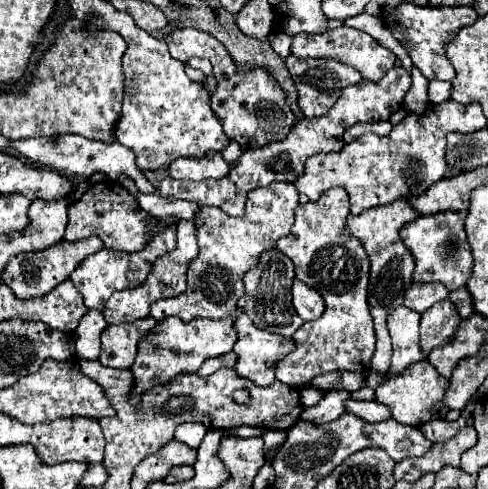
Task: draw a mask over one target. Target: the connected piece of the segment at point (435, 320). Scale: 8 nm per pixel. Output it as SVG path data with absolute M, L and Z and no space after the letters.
M442 300L432 310L426 310L420 320L420 348L424 356L430 354L432 348L448 342L460 324L460 316L450 300Z

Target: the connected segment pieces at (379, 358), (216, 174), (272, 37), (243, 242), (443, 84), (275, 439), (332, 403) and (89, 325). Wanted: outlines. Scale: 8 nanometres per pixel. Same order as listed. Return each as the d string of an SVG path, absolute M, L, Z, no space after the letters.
M396 200L386 206L370 208L360 216L352 216L352 214L348 216L348 230L356 238L360 238L372 264L368 304L370 304L370 314L374 318L374 328L376 328L376 352L372 356L370 368L376 370L378 374L388 374L390 356L392 356L392 342L390 342L390 334L386 328L386 318L394 308L402 306L404 292L412 284L412 272L414 272L414 258L400 238L400 228L416 218L420 218L420 214L412 208L412 204L408 204L408 200Z
M220 152L204 154L204 158L178 158L168 168L168 174L176 180L204 180L214 178L220 180L228 174L230 164L224 162Z
M272 32L272 34L268 34L268 40L270 40L272 48L274 48L282 58L286 58L286 56L290 54L290 42L292 42L292 36L290 36L290 34Z
M280 182L266 188L256 188L248 194L244 216L232 218L220 208L204 206L196 214L200 254L188 266L186 294L158 300L150 306L150 316L160 322L178 316L186 322L192 318L224 318L236 310L238 298L244 294L242 276L256 266L264 250L272 250L278 238L286 236L294 224L294 208L298 206L298 190L294 184Z
M432 80L428 85L428 98L433 104L440 104L450 99L452 85L446 81Z
M264 430L262 440L264 440L264 458L268 456L268 450L278 448L280 444L284 444L286 432L284 430Z
M330 390L318 406L312 408L304 408L302 410L302 420L306 422L314 422L314 424L326 424L332 422L336 418L340 418L340 414L344 414L344 402L350 398L350 392L346 390Z
M88 310L84 320L76 330L76 354L82 358L98 358L100 354L100 334L106 328L102 312Z

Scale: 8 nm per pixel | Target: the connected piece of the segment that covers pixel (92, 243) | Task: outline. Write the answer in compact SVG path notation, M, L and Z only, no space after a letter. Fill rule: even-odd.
M96 236L84 238L80 242L58 242L54 246L48 246L48 250L40 250L40 252L28 252L28 254L20 254L16 258L12 258L2 274L2 282L6 286L10 286L14 290L14 294L18 298L36 298L36 296L44 296L46 292L50 292L52 288L56 288L60 282L68 280L68 276L78 268L78 264L88 258L90 254L96 254L104 248L104 242Z

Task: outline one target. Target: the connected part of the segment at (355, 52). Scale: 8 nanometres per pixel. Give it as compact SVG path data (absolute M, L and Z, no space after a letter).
M340 26L336 30L328 30L324 34L296 34L292 42L292 54L298 58L336 58L342 64L354 66L366 80L380 80L390 68L394 68L396 56L388 48L384 48L376 38L356 28Z

